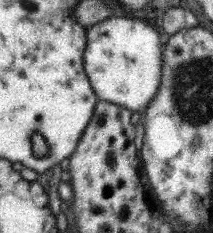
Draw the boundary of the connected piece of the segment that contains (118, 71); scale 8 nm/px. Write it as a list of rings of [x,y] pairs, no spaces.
[[[107,17],[86,29],[82,67],[97,100],[130,110],[146,109],[154,99],[161,74],[159,34],[139,19]]]

